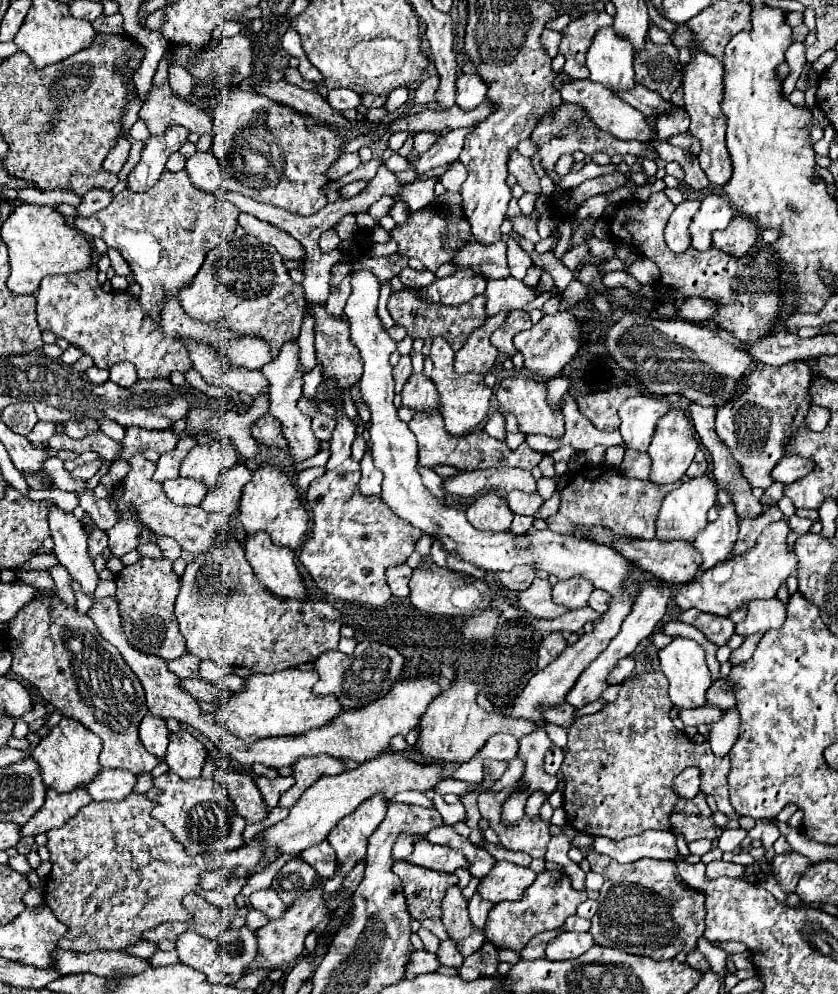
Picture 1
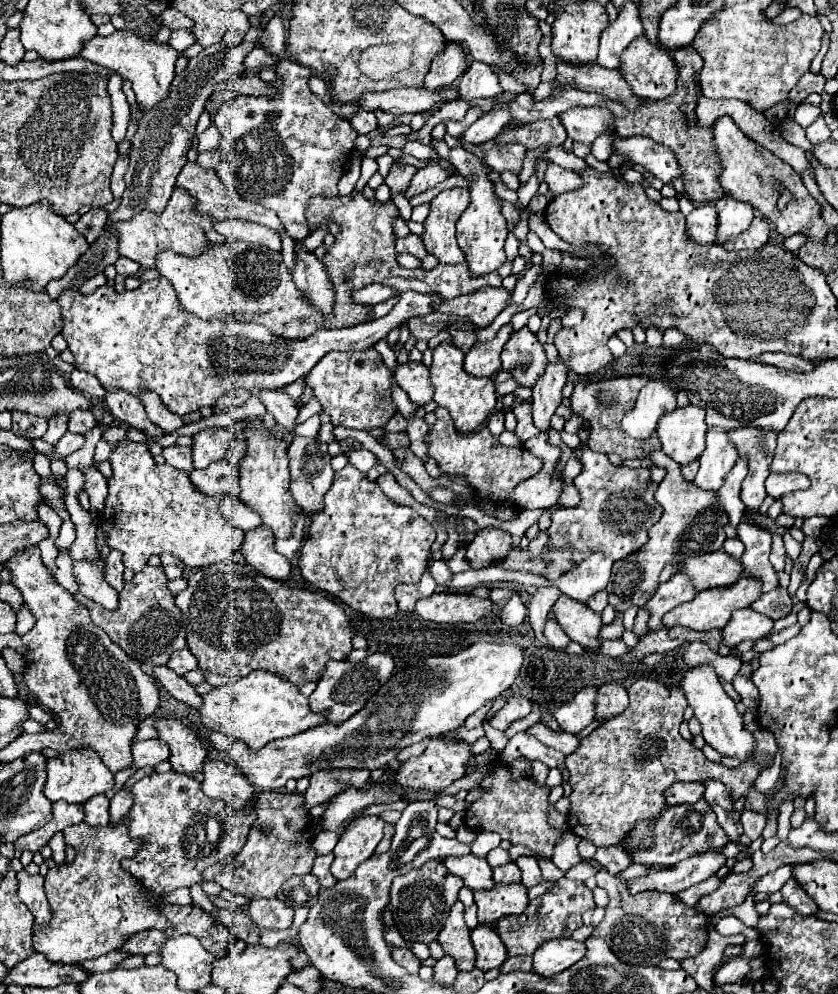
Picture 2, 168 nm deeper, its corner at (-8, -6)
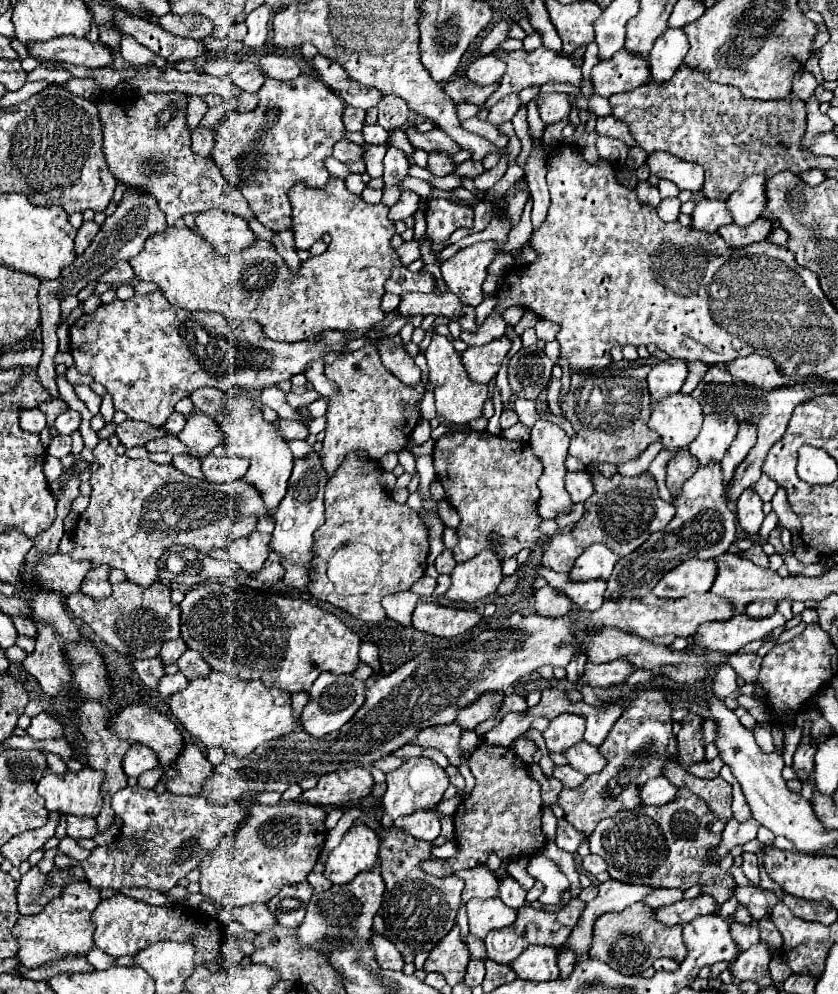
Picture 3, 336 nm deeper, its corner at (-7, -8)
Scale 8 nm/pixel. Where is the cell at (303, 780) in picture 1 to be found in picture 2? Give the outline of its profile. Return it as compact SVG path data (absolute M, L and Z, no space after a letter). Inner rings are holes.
M328 769L325 771L317 771L311 775L311 785L305 791L305 801L303 807L311 809L315 805L321 805L325 801L329 801L329 797L333 797L333 793L339 793L343 789L353 785L353 787L363 787L369 781L369 769Z

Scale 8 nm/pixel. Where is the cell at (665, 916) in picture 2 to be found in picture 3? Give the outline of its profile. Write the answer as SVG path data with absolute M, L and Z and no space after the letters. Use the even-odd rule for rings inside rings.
M634 903L632 907L626 907L620 913L608 913L600 915L594 923L594 939L590 955L610 965L614 971L622 975L640 975L652 963L660 957L670 957L676 963L682 963L688 955L688 949L682 941L682 927L664 927L662 923L656 923L654 909Z

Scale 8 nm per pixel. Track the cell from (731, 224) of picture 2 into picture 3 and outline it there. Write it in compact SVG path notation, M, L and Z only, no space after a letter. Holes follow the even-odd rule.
M750 175L740 183L740 187L728 197L728 209L734 215L736 225L750 225L764 213L766 207L766 175Z

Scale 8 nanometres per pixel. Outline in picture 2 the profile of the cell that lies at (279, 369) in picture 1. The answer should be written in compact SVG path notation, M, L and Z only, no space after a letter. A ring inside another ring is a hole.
M293 433L293 439L289 443L289 471L291 471L291 495L295 503L305 511L305 513L315 513L323 505L323 495L329 489L335 471L331 469L331 457L327 453L327 445L323 445L319 439L309 439L309 437L299 437Z

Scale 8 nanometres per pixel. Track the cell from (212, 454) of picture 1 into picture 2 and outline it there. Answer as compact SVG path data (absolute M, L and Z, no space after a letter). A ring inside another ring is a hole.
M207 429L197 433L193 443L193 467L205 469L209 463L227 459L233 445L233 435L227 429Z

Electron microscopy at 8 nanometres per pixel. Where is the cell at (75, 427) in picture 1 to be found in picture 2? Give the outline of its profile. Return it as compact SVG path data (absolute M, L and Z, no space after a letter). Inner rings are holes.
M77 411L69 417L69 431L71 433L79 433L79 435L87 435L93 427L97 427L99 421L93 417L93 413L85 413L85 411Z

